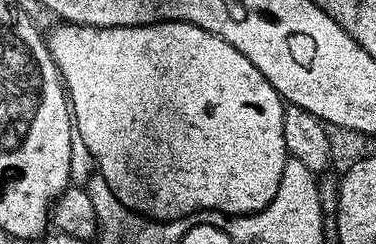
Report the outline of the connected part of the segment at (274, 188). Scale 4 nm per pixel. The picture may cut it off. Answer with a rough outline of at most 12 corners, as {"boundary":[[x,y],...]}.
{"boundary":[[184,21],[46,34],[98,176],[260,213],[285,102]]}

